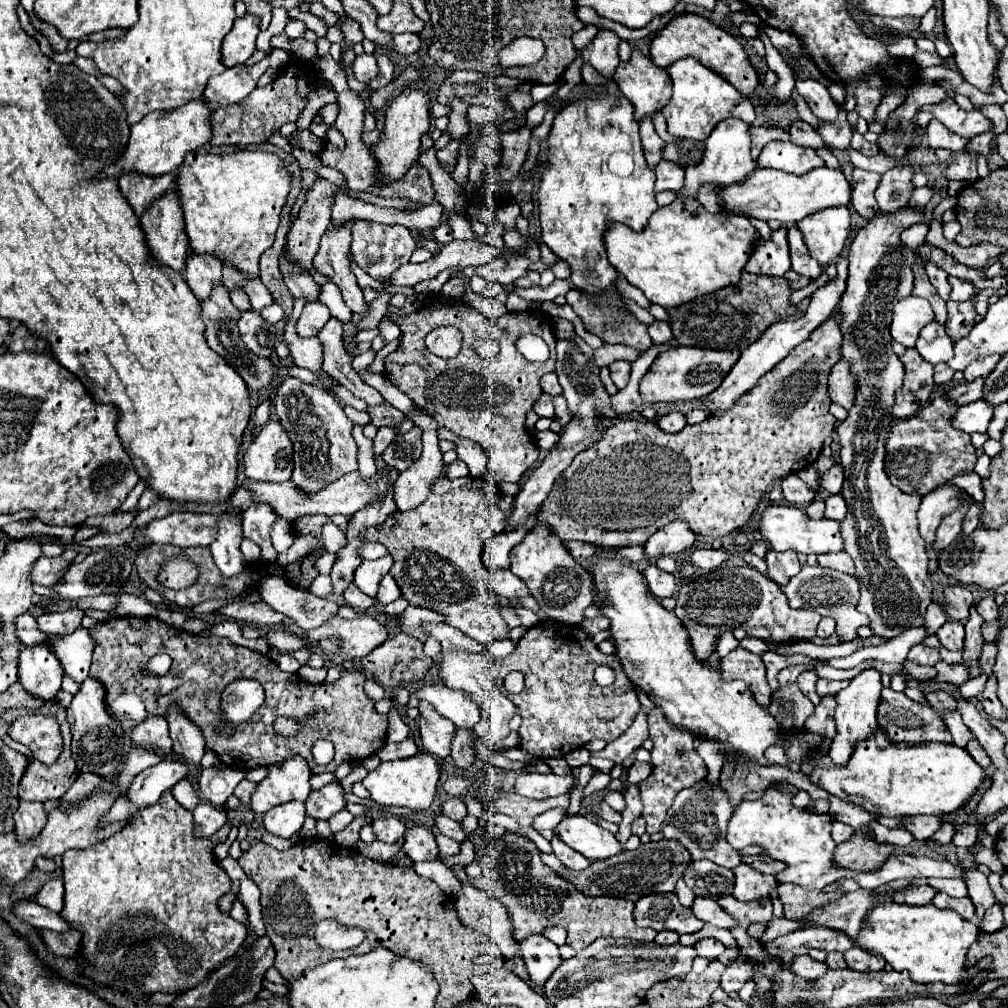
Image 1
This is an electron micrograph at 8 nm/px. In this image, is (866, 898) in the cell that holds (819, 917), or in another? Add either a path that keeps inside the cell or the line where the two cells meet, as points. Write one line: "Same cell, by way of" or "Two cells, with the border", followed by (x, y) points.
Same cell, by way of (842, 910)

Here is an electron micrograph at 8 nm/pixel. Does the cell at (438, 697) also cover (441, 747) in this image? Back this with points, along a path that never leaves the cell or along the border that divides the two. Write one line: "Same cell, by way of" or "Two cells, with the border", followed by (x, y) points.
Two cells, with the border (420, 700), (425, 700), (431, 703), (431, 705), (435, 708), (435, 711), (439, 715), (442, 715), (445, 719), (452, 721), (458, 728)

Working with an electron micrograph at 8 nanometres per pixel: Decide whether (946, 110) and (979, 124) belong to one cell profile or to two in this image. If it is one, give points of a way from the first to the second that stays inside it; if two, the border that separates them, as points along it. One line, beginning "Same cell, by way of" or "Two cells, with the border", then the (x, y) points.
Same cell, by way of (956, 127)

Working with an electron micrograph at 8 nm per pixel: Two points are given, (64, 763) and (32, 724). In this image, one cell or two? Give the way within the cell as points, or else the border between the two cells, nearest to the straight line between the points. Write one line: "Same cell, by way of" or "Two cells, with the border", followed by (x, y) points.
Two cells, with the border (31, 759), (40, 761), (44, 765), (53, 765), (63, 748), (63, 738), (59, 722), (55, 718), (47, 717), (37, 712)

